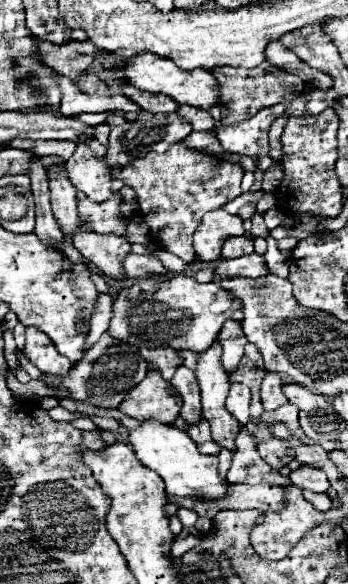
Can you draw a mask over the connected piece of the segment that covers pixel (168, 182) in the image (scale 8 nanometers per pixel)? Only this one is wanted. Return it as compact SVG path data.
M175 143L169 147L167 153L159 155L159 153L147 153L145 157L133 159L131 165L119 169L119 177L125 185L131 185L137 195L139 195L139 205L141 205L141 213L143 219L147 221L149 229L151 229L151 237L153 241L157 241L159 245L163 245L165 251L171 251L175 255L179 255L185 263L193 263L195 261L195 251L193 251L193 233L199 227L201 219L205 213L213 211L213 209L221 209L227 201L235 199L241 195L241 179L243 179L243 167L241 165L233 165L225 159L213 157L213 155L205 155L205 153L197 153L193 149L189 149L183 143Z

